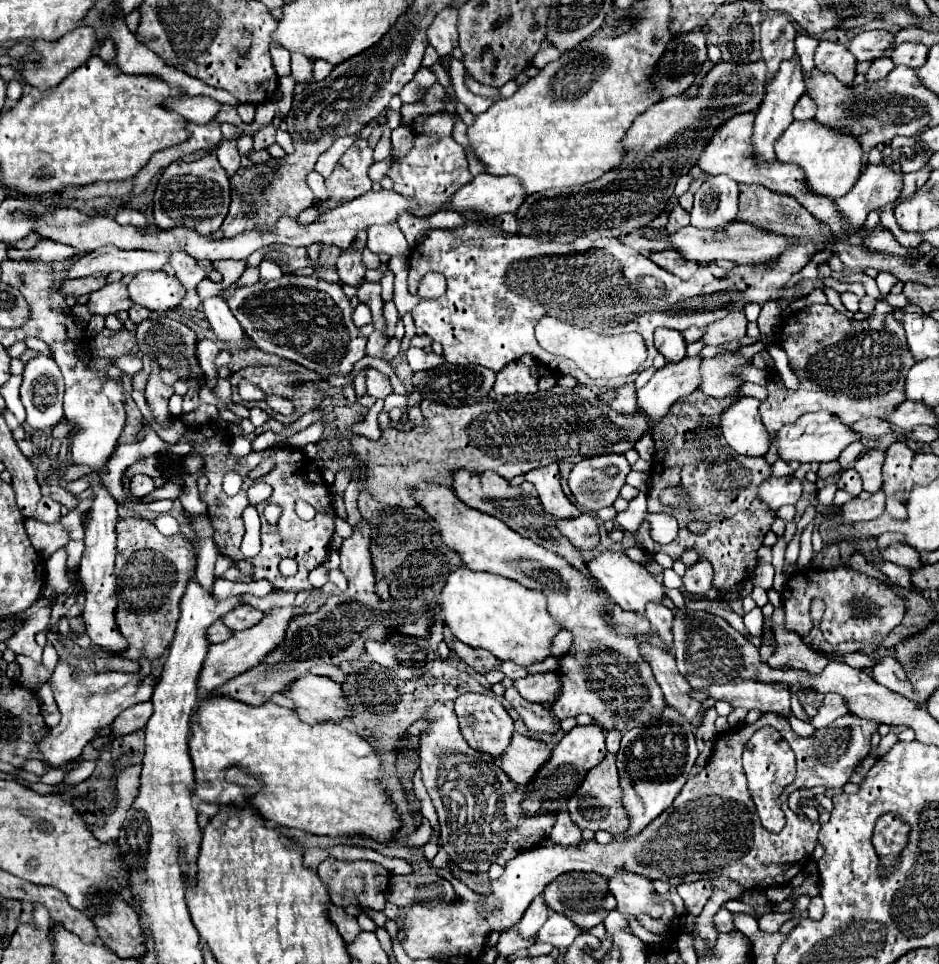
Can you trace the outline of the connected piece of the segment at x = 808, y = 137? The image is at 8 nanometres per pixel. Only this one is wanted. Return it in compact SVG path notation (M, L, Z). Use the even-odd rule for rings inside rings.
M814 119L792 121L790 127L776 139L774 151L780 163L800 165L806 175L808 189L820 197L836 199L846 195L862 173L860 143L856 143L856 139L848 139L846 135L836 135L836 131L828 131L828 127L820 127Z

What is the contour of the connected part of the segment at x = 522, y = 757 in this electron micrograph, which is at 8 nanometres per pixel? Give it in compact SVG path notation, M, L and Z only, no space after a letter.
M514 733L506 751L498 755L494 761L516 785L520 785L532 779L532 775L536 773L536 767L540 767L540 763L548 759L550 751L552 751L552 745Z

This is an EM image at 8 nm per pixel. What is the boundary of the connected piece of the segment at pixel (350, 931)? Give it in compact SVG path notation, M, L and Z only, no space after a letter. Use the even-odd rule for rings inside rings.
M328 905L328 915L330 915L330 921L338 927L340 935L344 937L344 941L348 943L348 939L354 939L358 933L360 933L360 927L356 923L356 917L348 915L344 911L344 907L336 907L336 905Z

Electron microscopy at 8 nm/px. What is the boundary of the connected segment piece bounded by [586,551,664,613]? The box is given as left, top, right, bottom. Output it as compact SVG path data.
M602 551L598 557L594 557L592 561L586 563L586 569L590 571L590 575L598 581L600 587L604 587L608 591L608 595L626 611L636 611L636 613L644 613L644 605L650 601L660 603L662 595L664 595L664 585L656 583L654 575L650 575L640 563L632 561L630 557L626 557L624 553L616 553L616 551Z

